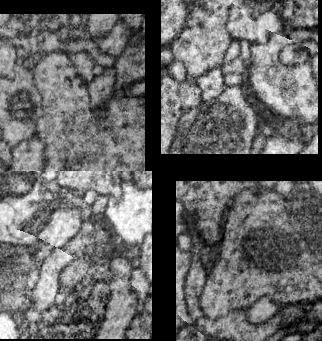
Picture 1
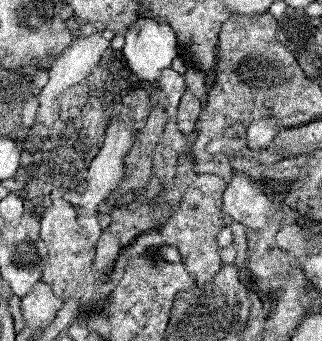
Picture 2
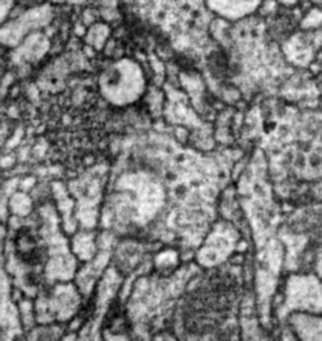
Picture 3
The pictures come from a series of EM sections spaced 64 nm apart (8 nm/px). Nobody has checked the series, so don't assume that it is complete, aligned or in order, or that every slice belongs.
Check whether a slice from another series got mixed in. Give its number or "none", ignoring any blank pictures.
none

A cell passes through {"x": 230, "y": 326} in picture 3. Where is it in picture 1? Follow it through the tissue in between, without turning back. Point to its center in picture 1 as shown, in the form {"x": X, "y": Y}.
{"x": 213, "y": 142}

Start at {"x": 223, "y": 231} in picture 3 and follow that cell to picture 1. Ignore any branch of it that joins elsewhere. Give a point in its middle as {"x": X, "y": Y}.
{"x": 213, "y": 83}

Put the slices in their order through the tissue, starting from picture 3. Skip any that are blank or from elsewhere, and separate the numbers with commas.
3, 2, 1

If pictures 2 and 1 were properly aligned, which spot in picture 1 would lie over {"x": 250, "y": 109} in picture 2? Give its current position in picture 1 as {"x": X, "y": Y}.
{"x": 255, "y": 285}

